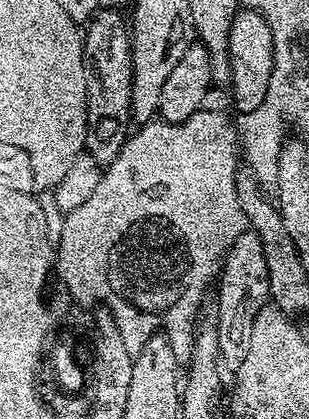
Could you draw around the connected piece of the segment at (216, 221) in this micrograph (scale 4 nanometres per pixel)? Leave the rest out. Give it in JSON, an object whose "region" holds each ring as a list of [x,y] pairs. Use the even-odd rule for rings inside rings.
{"region":[[[204,108],[198,110],[189,120],[184,122],[165,122],[162,120],[152,120],[138,127],[139,131],[132,133],[127,142],[123,145],[123,150],[105,167],[103,178],[93,191],[93,196],[81,204],[81,208],[73,208],[63,219],[63,227],[57,230],[57,278],[64,282],[71,289],[74,301],[79,304],[102,304],[111,310],[114,320],[119,325],[120,332],[128,340],[134,340],[142,344],[153,337],[154,334],[164,330],[169,344],[172,345],[173,352],[180,360],[190,359],[191,349],[195,347],[195,332],[197,322],[194,318],[198,316],[199,309],[203,306],[203,297],[207,294],[207,285],[216,281],[220,273],[223,259],[227,257],[227,249],[238,240],[240,234],[245,230],[245,217],[243,209],[235,191],[235,176],[239,173],[241,165],[241,139],[236,123],[219,110]],[[220,254],[222,258],[217,258],[219,266],[211,266],[215,256]]]}

